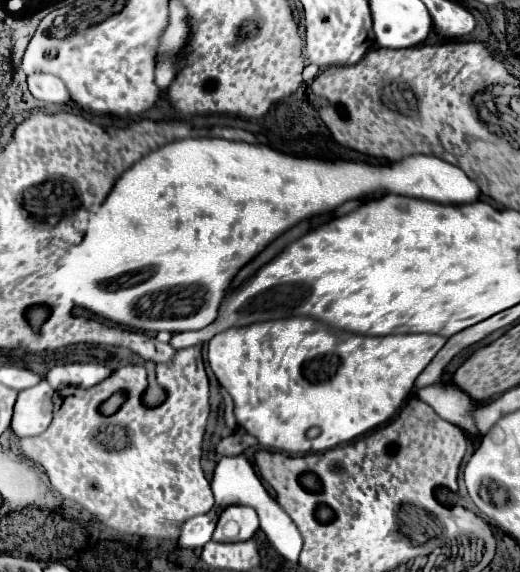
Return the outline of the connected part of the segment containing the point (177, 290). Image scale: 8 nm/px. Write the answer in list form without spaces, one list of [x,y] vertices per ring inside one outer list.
[[[181,139],[173,141],[169,145],[163,145],[149,155],[145,155],[141,161],[137,161],[131,169],[127,169],[115,183],[113,191],[101,205],[101,209],[89,219],[87,233],[83,241],[73,247],[67,255],[67,267],[57,275],[61,279],[59,293],[67,295],[73,299],[75,305],[89,309],[91,313],[109,319],[113,323],[123,323],[125,327],[131,329],[141,329],[141,331],[169,331],[169,333],[181,333],[181,331],[197,331],[207,327],[217,319],[219,305],[223,301],[225,289],[233,281],[233,277],[239,273],[241,267],[245,267],[255,255],[259,255],[271,241],[275,241],[281,233],[291,229],[293,225],[301,223],[303,219],[333,211],[335,207],[343,205],[345,201],[359,199],[365,195],[373,193],[393,193],[393,195],[405,195],[405,197],[417,197],[425,201],[435,201],[443,205],[459,205],[459,203],[473,203],[479,199],[479,187],[475,181],[471,181],[459,167],[433,157],[433,155],[411,155],[405,157],[397,163],[387,163],[387,165],[373,165],[367,161],[355,161],[355,159],[323,159],[323,157],[311,157],[311,155],[289,155],[281,153],[269,145],[263,143],[245,143],[245,141],[227,141],[227,139]]]

